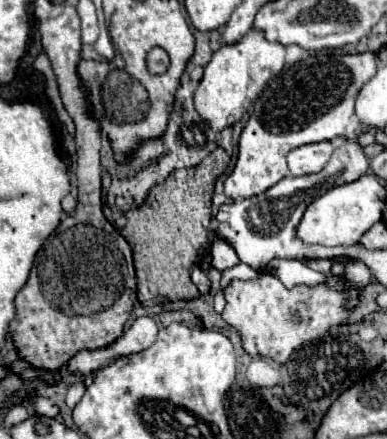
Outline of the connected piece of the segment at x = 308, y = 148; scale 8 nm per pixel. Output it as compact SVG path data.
M317 142L317 144L305 144L297 150L291 150L287 154L287 164L293 176L305 176L321 172L327 164L329 156L333 152L331 142Z

